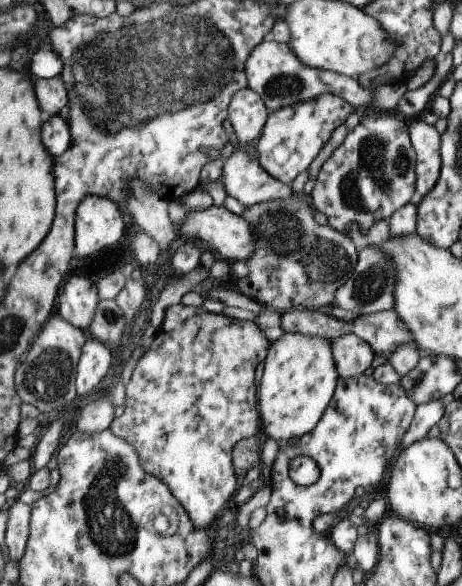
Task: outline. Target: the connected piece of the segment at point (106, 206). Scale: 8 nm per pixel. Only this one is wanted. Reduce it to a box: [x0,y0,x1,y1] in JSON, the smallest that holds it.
[74,194,125,257]

